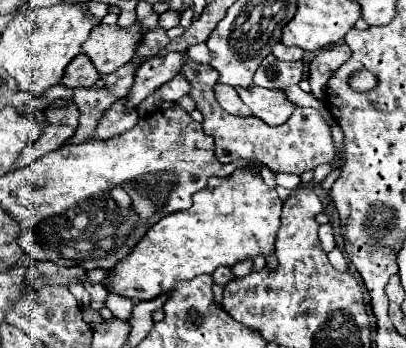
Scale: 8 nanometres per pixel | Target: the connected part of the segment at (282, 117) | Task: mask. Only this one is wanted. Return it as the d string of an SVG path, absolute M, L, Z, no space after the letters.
M253 86L251 90L237 88L237 92L239 92L241 100L251 108L253 116L261 118L263 122L267 122L271 126L279 126L279 124L287 122L287 118L291 116L291 110L295 110L295 106L285 98L285 94L281 90Z

